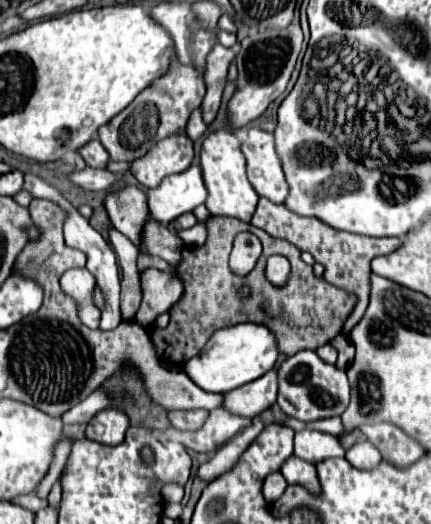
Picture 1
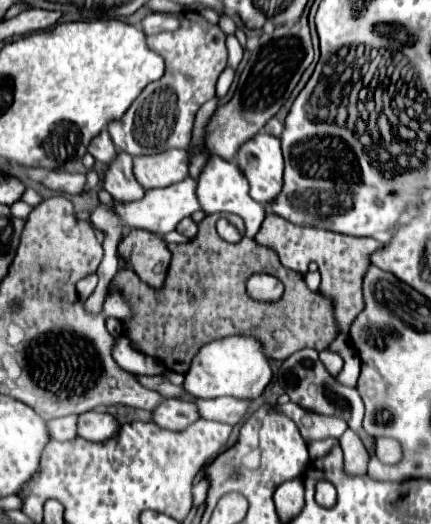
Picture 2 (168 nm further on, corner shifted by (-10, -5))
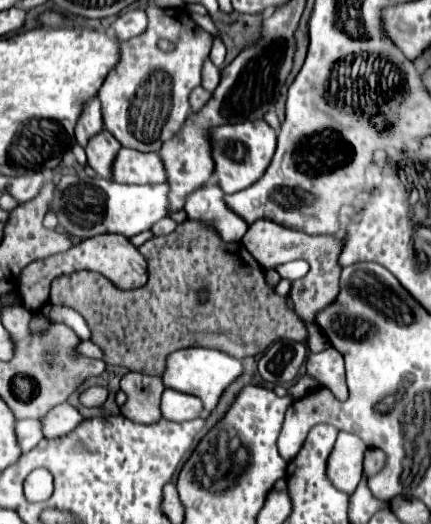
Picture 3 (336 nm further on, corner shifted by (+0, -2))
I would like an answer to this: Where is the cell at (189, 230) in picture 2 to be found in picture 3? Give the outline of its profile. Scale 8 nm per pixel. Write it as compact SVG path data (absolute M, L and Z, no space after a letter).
M164 217L164 219L156 221L150 231L152 231L154 235L168 235L170 231L174 231L174 227L176 227L176 223L174 223L170 217Z

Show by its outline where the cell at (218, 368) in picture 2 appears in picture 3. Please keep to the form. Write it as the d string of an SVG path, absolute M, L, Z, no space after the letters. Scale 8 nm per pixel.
M180 349L168 355L166 359L166 371L162 373L162 383L168 389L178 389L182 393L194 395L202 401L204 409L212 411L222 395L222 391L238 377L242 375L242 363L222 351L216 349Z

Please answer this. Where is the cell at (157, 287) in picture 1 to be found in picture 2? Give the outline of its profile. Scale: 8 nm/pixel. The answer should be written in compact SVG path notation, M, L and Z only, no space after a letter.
M130 230L120 242L118 252L150 288L160 290L164 286L172 252L162 236L148 230Z

